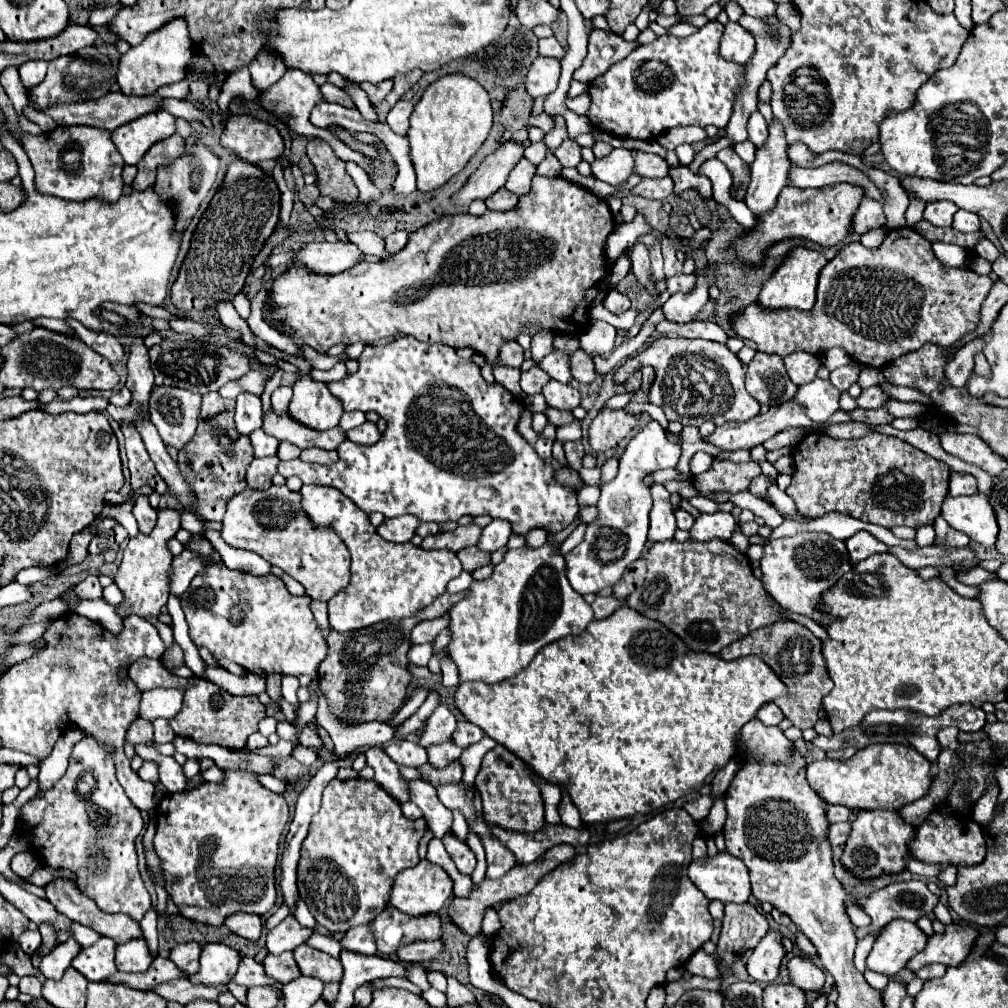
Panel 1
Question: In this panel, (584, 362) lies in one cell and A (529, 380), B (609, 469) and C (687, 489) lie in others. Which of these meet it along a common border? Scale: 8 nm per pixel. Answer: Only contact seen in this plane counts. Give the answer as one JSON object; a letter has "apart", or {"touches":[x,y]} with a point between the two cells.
{"A":"apart","B":"apart","C":"apart"}

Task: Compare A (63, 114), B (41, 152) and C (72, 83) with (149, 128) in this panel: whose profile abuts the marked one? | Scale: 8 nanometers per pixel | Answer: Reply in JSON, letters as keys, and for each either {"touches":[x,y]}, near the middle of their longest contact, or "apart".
{"A":{"touches":[135,119]},"B":{"touches":[116,147]},"C":"apart"}

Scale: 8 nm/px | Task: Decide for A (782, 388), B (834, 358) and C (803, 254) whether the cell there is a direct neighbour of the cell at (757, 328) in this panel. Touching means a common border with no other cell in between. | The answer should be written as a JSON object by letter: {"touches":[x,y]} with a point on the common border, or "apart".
{"A":{"touches":[770,353]},"B":{"touches":[839,347]},"C":{"touches":[796,308]}}

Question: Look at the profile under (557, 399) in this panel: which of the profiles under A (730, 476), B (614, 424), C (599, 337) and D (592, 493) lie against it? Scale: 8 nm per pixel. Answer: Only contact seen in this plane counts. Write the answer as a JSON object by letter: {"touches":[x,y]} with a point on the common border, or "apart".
{"A":"apart","B":"apart","C":"apart","D":"apart"}

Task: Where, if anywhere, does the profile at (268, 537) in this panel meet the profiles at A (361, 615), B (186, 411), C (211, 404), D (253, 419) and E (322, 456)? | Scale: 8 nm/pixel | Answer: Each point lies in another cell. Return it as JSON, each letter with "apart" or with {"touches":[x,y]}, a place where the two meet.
{"A":{"touches":[338,535]},"B":"apart","C":{"touches":[228,501]},"D":"apart","E":"apart"}

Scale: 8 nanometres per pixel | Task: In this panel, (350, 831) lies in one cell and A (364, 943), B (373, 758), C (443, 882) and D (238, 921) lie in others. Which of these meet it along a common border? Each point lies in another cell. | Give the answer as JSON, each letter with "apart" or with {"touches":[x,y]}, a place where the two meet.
{"A":{"touches":[357,925]},"B":{"touches":[386,792]},"C":{"touches":[396,876]},"D":"apart"}

